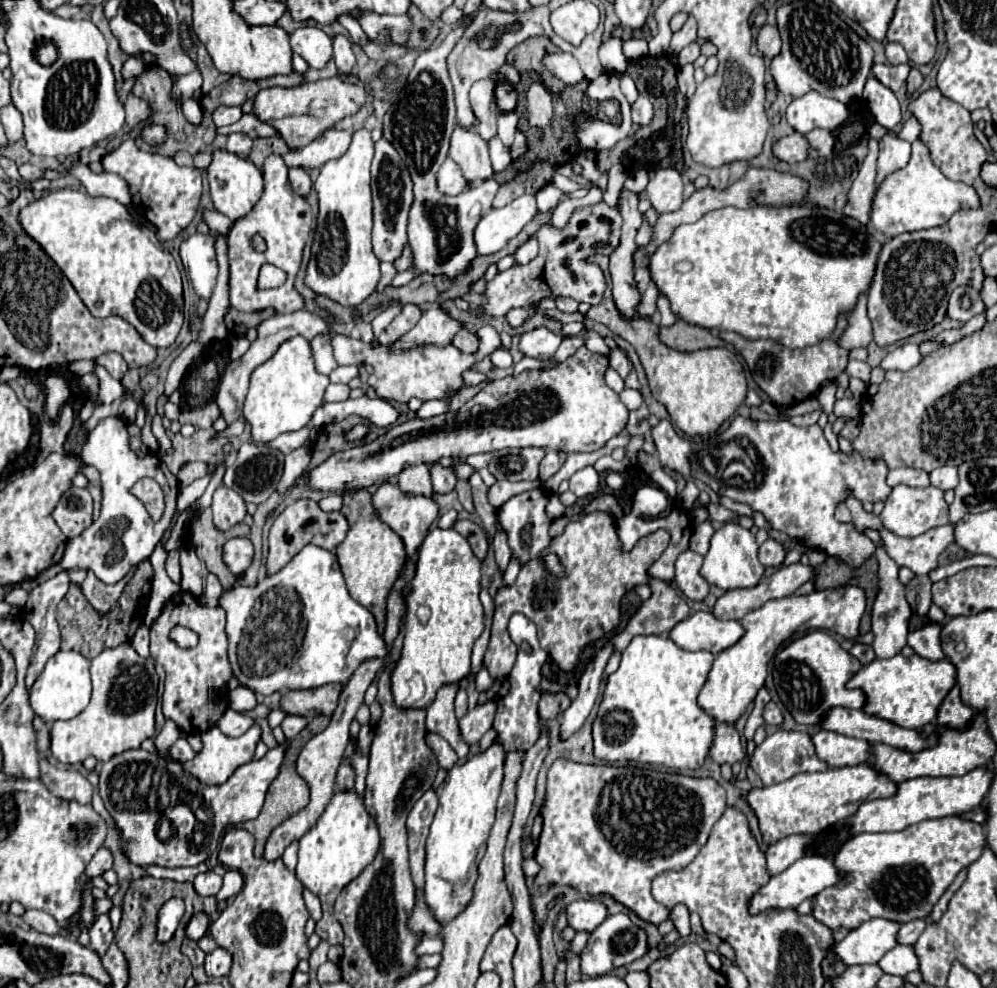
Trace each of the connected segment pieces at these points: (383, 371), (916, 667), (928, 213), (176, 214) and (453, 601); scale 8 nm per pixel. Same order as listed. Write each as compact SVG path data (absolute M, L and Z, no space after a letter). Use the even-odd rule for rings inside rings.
M481 326L477 330L479 348L473 354L465 354L453 344L445 348L435 346L421 346L413 348L401 354L393 354L389 346L383 344L365 344L361 340L353 340L347 336L333 334L333 352L337 364L371 364L377 372L377 396L389 402L401 402L407 404L411 398L419 400L449 400L453 394L457 394L463 388L463 372L473 368L473 364L481 362L485 356L489 356L493 350L501 346L499 332L495 332L493 326Z
M897 654L893 658L875 658L873 662L865 664L847 684L847 688L859 688L865 692L865 706L867 714L879 716L903 728L923 728L925 724L937 718L937 708L947 696L947 692L955 684L955 666L949 660L931 662L917 654L905 658Z
M913 142L911 160L905 168L889 174L879 186L873 206L871 206L871 224L883 232L887 238L893 238L903 232L915 232L923 228L935 228L947 224L947 220L961 208L979 208L979 196L973 186L963 182L949 180L931 160L929 148L921 142Z
M125 140L115 152L103 158L105 172L115 172L129 182L133 208L143 214L151 224L157 226L159 240L175 238L195 216L199 198L201 198L201 170L199 168L181 168L173 158L161 154L143 152L135 146L133 140Z
M431 530L421 548L411 580L411 590L407 594L407 616L405 616L405 644L401 660L391 674L395 706L401 708L407 698L407 680L413 674L421 674L425 680L425 696L415 704L415 708L427 708L437 690L447 682L463 680L471 670L471 650L475 640L483 634L485 612L479 600L481 590L481 562L469 548L469 542L455 530ZM425 604L431 610L429 620L423 624L417 620L417 608Z

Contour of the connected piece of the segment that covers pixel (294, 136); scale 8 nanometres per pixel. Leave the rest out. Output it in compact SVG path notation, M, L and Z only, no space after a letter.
M341 76L305 82L295 88L265 88L255 96L255 116L267 124L271 124L289 148L303 148L313 142L319 134L333 128L345 116L359 112L365 104L365 88L363 84L351 84Z

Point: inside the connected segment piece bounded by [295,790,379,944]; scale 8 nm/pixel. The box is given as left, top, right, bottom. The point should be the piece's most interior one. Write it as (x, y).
(345, 840)

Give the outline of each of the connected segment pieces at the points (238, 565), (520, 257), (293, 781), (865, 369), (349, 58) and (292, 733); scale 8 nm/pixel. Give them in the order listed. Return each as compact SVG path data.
M231 538L223 548L225 564L231 572L241 576L253 558L253 544L247 538Z
M529 236L525 240L525 244L515 252L515 262L517 264L525 264L525 262L529 262L535 256L537 256L537 238L535 236Z
M283 766L279 776L269 786L265 806L255 820L241 824L247 832L255 836L255 856L263 856L263 846L283 820L297 814L301 808L309 804L309 786L307 782L295 772L295 766Z
M849 360L849 366L845 370L849 376L857 376L857 378L869 378L871 366L867 362L859 362L859 360Z
M337 34L333 38L333 58L341 74L349 74L355 64L355 54L351 48L351 40L345 34Z
M285 716L285 720L281 722L281 728L283 728L283 732L285 732L285 736L291 740L291 738L295 738L305 726L307 726L307 722L309 722L309 718L305 718L305 716Z

